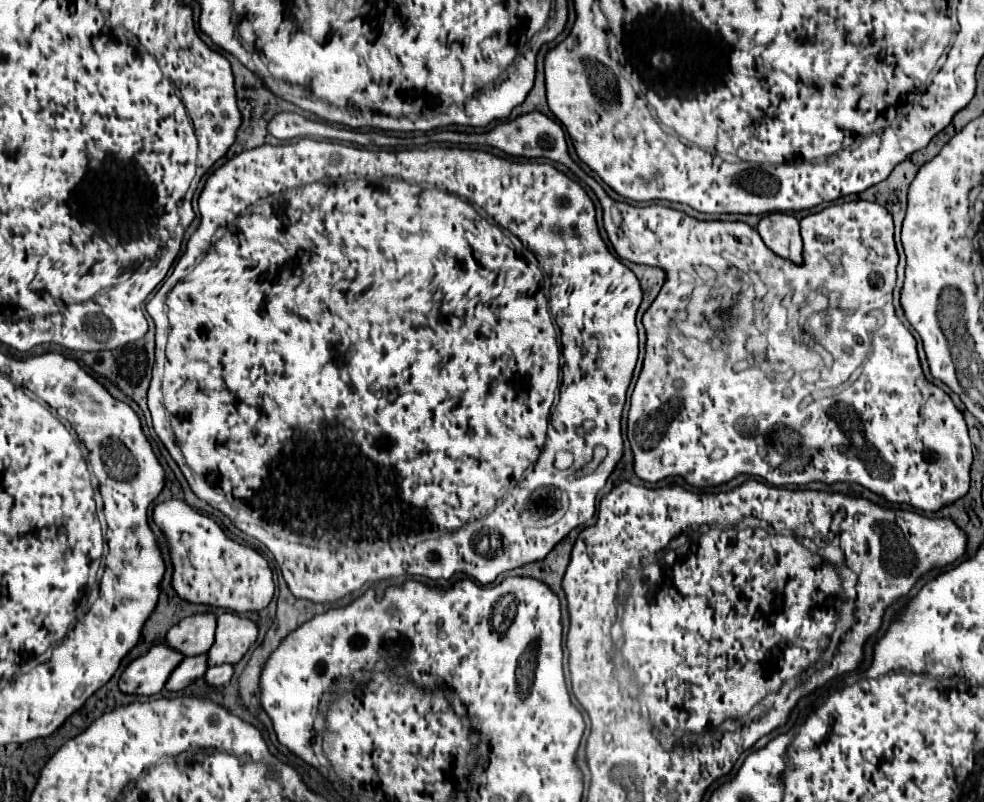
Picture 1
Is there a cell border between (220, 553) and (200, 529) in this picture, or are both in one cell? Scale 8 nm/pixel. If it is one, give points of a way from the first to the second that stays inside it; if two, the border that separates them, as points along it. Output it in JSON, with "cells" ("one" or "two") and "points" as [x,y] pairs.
{"cells":"one","points":[[204,551]]}

